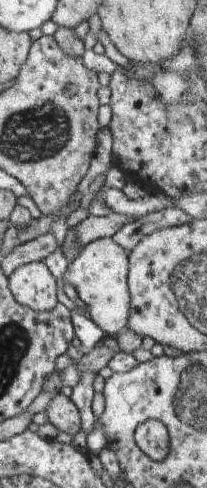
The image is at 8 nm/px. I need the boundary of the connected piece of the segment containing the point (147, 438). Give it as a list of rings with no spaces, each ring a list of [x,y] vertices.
[[[148,419],[138,425],[136,442],[154,460],[163,461],[170,452],[170,431],[160,419]]]

